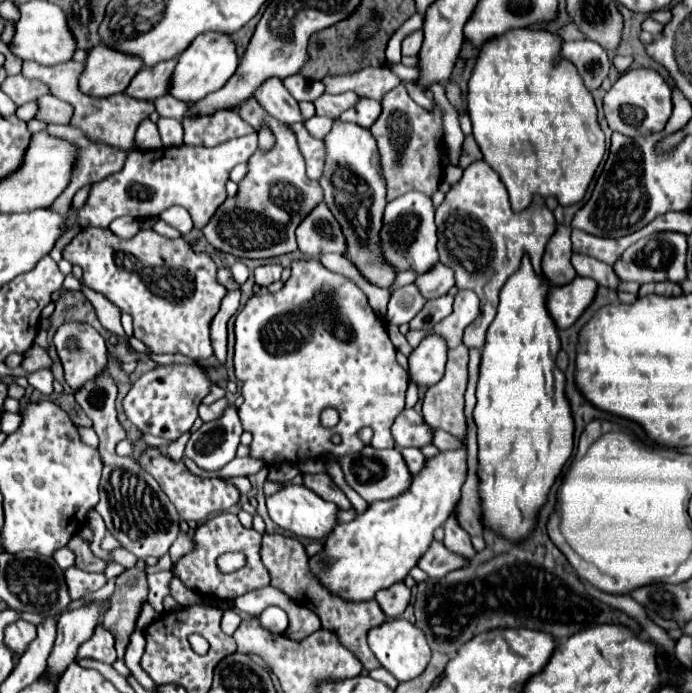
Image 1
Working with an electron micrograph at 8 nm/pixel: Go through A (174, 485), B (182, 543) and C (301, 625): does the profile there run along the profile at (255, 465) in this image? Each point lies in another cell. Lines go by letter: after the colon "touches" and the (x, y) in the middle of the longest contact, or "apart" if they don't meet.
A: touches (199, 474)
B: apart
C: apart

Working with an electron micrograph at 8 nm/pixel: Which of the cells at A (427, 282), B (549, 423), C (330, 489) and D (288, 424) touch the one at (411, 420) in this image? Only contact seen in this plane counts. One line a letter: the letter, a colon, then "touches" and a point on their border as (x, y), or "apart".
A: apart
B: apart
C: apart
D: touches (392, 424)

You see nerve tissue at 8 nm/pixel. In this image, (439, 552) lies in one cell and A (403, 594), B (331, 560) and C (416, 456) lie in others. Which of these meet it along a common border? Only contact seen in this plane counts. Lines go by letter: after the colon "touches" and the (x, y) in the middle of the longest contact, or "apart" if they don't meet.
A: apart
B: touches (424, 552)
C: apart

